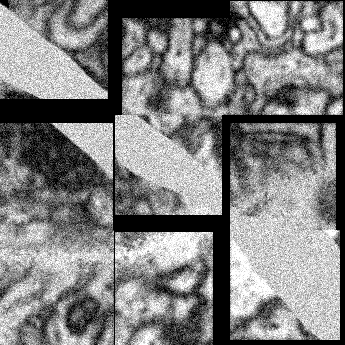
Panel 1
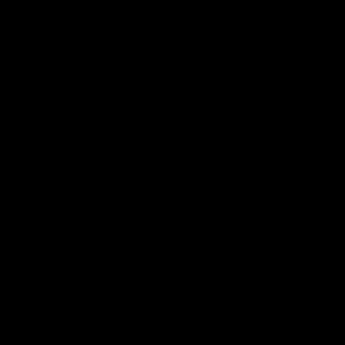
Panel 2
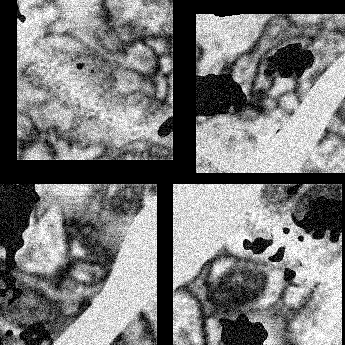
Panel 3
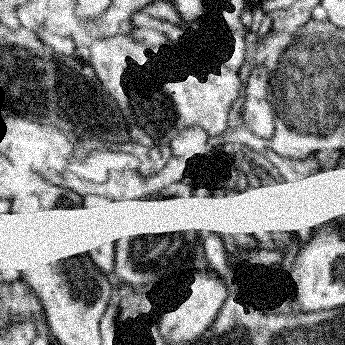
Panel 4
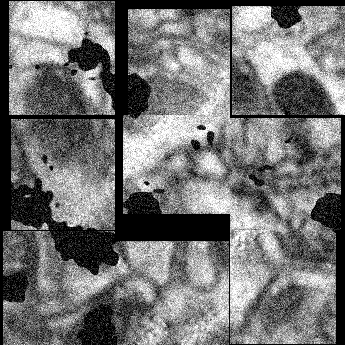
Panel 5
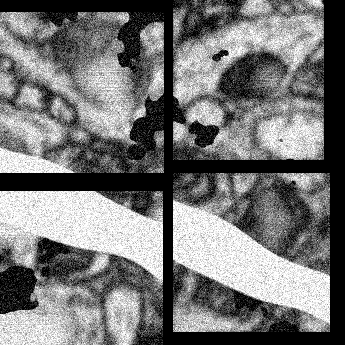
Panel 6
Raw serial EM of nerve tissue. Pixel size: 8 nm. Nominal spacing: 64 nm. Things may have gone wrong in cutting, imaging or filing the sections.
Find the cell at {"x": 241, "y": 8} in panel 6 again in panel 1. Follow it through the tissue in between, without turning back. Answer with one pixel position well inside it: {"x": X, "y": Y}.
{"x": 140, "y": 60}

